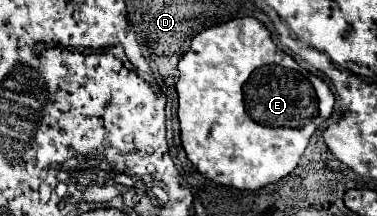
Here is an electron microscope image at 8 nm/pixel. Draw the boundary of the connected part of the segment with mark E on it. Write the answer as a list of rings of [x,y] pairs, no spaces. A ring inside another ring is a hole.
[[[233,18],[229,22],[223,22],[223,24],[217,24],[217,26],[211,26],[207,30],[203,30],[201,34],[197,34],[193,40],[191,40],[191,48],[189,52],[183,54],[183,58],[179,60],[179,78],[177,78],[177,94],[179,94],[179,106],[177,106],[177,114],[179,114],[179,124],[181,124],[181,144],[183,144],[183,150],[187,154],[187,158],[191,160],[191,164],[209,180],[217,182],[217,184],[223,184],[223,186],[235,186],[235,188],[241,188],[241,190],[259,190],[267,184],[273,184],[273,182],[279,182],[281,178],[285,178],[299,162],[303,150],[307,148],[307,142],[311,138],[311,134],[331,116],[333,112],[333,104],[335,104],[335,96],[333,92],[329,90],[329,86],[319,80],[317,76],[313,76],[311,72],[307,72],[305,68],[301,68],[289,54],[285,54],[283,50],[279,50],[267,28],[255,20],[255,18]]]

